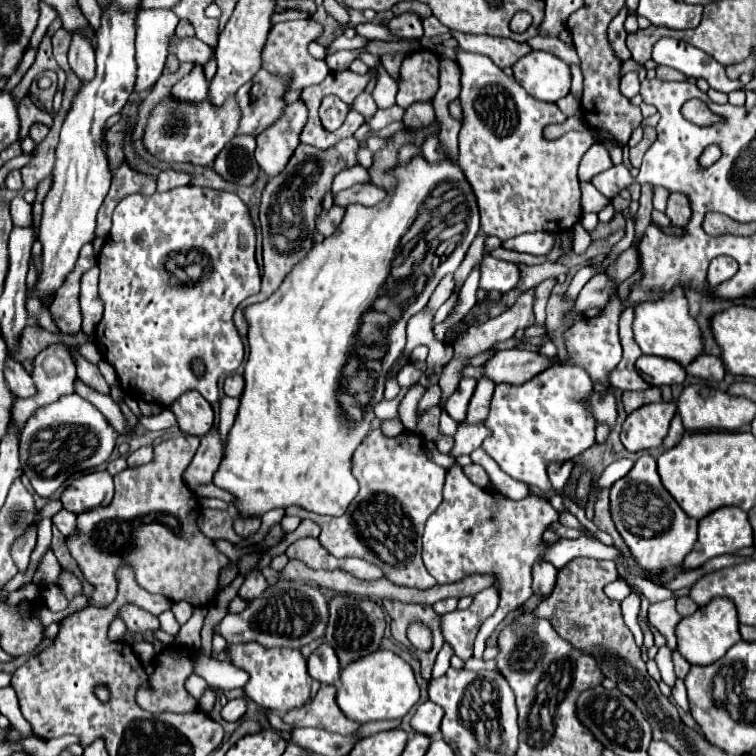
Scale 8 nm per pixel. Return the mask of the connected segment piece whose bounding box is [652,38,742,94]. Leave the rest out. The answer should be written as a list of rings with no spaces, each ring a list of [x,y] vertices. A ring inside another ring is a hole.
[[[660,38],[654,44],[652,60],[656,64],[664,64],[682,72],[686,78],[706,78],[710,88],[726,94],[736,88],[742,88],[738,80],[730,80],[726,76],[724,66],[720,62],[716,62],[712,56],[698,50],[696,46],[676,38]]]

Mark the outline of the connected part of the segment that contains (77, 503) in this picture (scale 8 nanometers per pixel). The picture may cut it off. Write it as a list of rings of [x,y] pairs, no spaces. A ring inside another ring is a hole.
[[[102,470],[76,478],[70,486],[66,486],[60,500],[66,510],[74,514],[82,514],[96,506],[110,504],[112,494],[114,494],[112,476],[106,470]]]

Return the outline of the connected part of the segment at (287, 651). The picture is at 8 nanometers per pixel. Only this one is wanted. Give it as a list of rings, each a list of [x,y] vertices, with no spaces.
[[[244,642],[230,644],[226,648],[230,662],[250,674],[250,680],[244,686],[244,694],[248,700],[256,702],[262,708],[270,708],[276,712],[288,712],[294,708],[302,708],[310,702],[310,682],[306,670],[306,658],[296,648],[264,648],[260,642]]]

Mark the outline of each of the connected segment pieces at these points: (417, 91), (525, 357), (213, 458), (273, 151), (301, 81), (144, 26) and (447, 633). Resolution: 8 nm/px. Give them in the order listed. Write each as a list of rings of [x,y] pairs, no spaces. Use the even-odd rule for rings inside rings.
[[[420,48],[404,58],[396,104],[408,108],[418,100],[432,100],[438,90],[438,54]]]
[[[502,350],[482,364],[484,376],[494,384],[524,384],[538,372],[552,366],[552,358],[544,358],[538,352],[528,350]]]
[[[210,432],[200,440],[200,448],[196,450],[192,464],[188,464],[188,468],[184,470],[184,484],[188,484],[188,488],[192,488],[196,492],[196,488],[206,486],[212,482],[214,472],[220,466],[220,460],[224,456],[224,448],[222,442],[218,438],[218,432]]]
[[[298,100],[284,106],[284,112],[276,124],[268,126],[260,136],[256,136],[256,162],[272,178],[284,172],[292,152],[296,150],[298,136],[306,124],[306,106]]]
[[[294,20],[294,22],[278,22],[272,26],[264,52],[262,52],[262,68],[272,72],[274,76],[288,76],[288,90],[302,90],[314,84],[320,84],[328,76],[328,66],[324,60],[316,60],[308,54],[306,46],[322,34],[322,26],[312,20]]]
[[[142,10],[140,28],[136,30],[136,60],[138,60],[138,92],[154,86],[164,70],[168,56],[168,36],[178,24],[178,16],[172,10]]]
[[[486,588],[474,596],[474,602],[466,610],[454,610],[440,616],[440,630],[444,640],[452,646],[454,654],[462,660],[472,656],[472,644],[482,622],[496,612],[498,594],[494,588]]]

